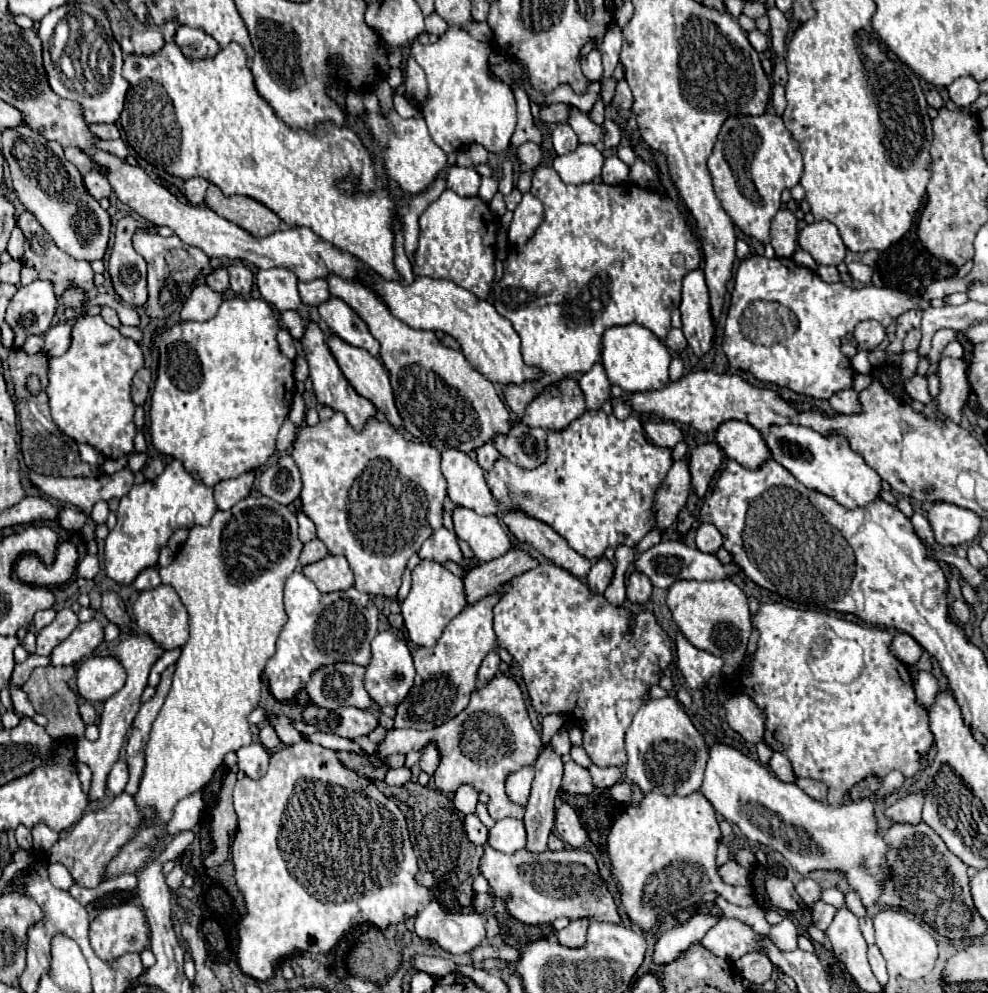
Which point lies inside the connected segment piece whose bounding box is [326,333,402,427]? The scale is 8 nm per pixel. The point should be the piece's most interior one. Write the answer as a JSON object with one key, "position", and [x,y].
{"position":[366,374]}

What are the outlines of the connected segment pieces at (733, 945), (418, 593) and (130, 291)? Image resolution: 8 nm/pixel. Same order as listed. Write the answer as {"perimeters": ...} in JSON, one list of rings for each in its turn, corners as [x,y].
{"perimeters":[[[[722,917],[700,941],[708,951],[728,961],[738,961],[746,953],[762,953],[762,945],[758,945],[760,933],[756,933],[750,925]]],[[[422,561],[412,571],[410,593],[400,605],[402,605],[402,617],[410,641],[422,647],[434,647],[444,627],[468,607],[468,601],[466,601],[462,579],[458,579],[454,573],[450,573],[436,561]]],[[[130,215],[122,217],[114,231],[114,247],[108,261],[112,287],[120,299],[132,307],[142,307],[148,299],[146,293],[146,261],[134,251],[134,233],[138,229],[152,231],[154,227]]]]}

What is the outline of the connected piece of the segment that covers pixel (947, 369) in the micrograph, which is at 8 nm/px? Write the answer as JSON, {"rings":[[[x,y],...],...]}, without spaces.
{"rings":[[[942,357],[938,365],[938,375],[940,375],[940,393],[936,397],[938,409],[954,423],[960,423],[962,405],[970,393],[968,365],[964,359]]]}

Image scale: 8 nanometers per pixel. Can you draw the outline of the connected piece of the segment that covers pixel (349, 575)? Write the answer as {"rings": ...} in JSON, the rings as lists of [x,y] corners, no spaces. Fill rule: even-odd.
{"rings":[[[328,555],[312,565],[306,565],[302,573],[316,583],[322,593],[354,587],[354,573],[342,555]]]}

